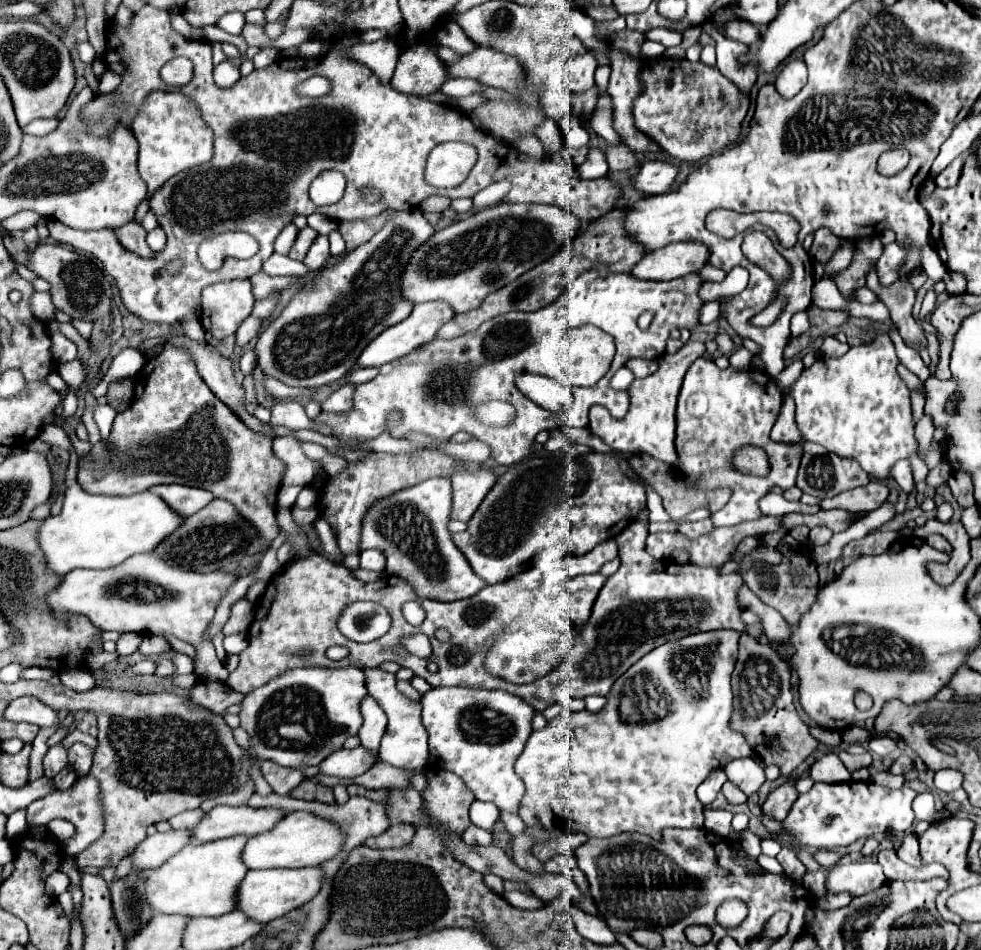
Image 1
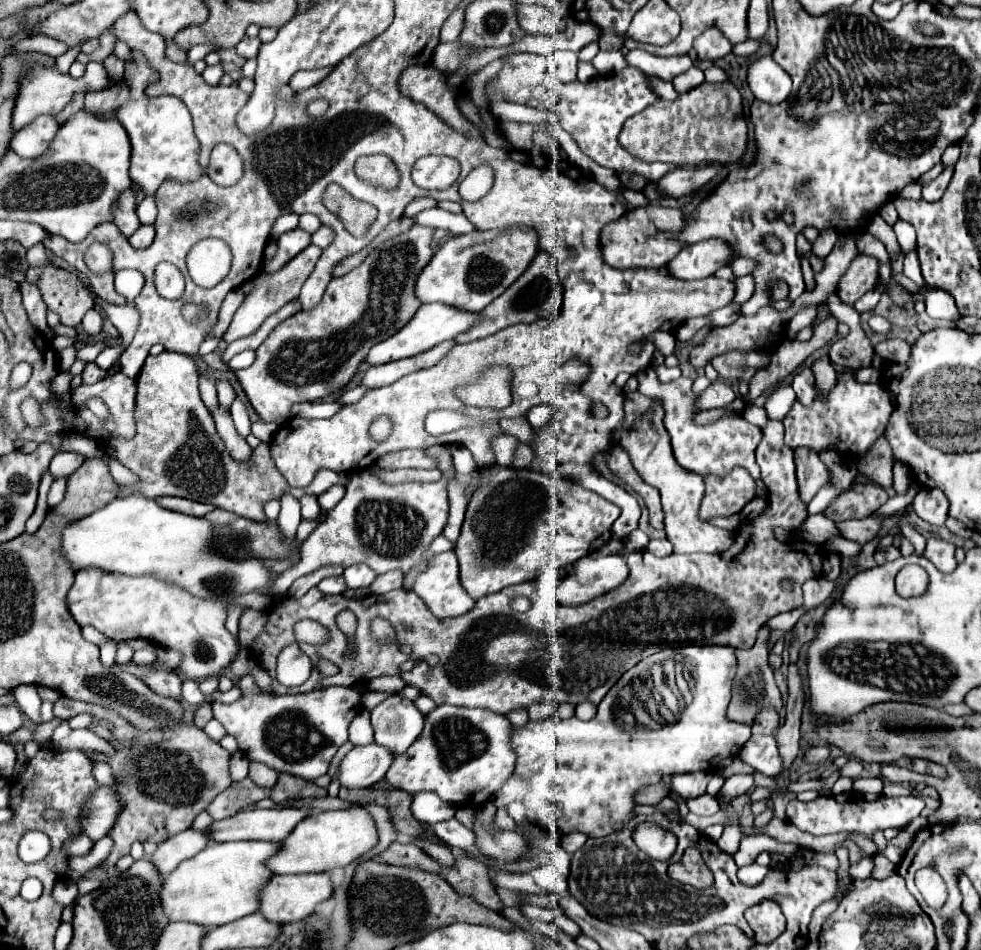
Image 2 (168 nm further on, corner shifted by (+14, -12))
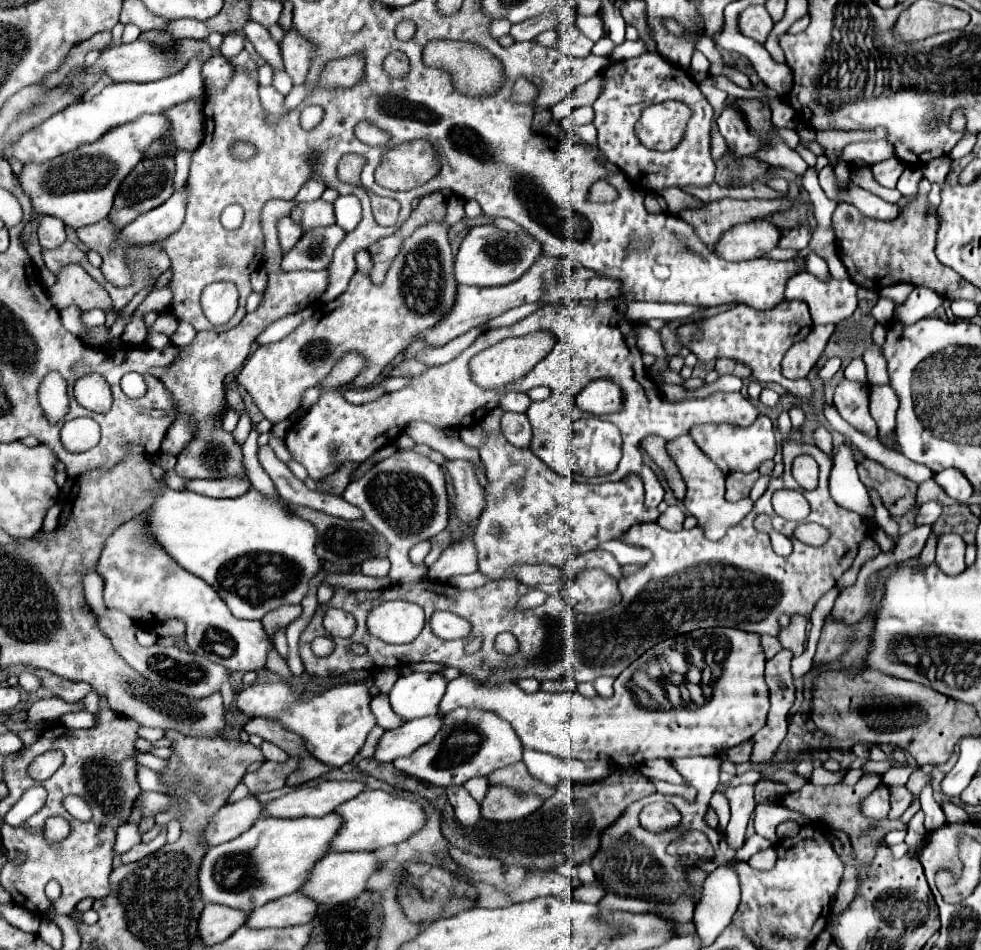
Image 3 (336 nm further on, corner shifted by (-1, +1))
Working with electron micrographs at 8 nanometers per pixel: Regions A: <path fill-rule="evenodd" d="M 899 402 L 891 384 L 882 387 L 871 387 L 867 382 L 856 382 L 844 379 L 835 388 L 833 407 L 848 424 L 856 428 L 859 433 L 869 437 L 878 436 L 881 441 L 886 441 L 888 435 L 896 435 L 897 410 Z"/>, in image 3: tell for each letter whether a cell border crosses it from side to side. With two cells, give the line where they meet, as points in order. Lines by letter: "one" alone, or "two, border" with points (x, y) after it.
A: two, border (871, 387), (868, 390), (868, 410), (875, 423), (877, 435)

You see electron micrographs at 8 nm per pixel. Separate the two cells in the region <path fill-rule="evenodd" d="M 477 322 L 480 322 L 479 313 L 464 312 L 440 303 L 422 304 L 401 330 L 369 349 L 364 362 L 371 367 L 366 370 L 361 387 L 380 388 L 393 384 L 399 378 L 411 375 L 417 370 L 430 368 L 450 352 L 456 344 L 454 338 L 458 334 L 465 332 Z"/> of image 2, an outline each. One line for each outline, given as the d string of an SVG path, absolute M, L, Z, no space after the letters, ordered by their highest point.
M440 303L422 304L415 311L413 318L409 319L409 322L401 330L378 344L374 344L369 349L364 362L369 366L379 366L380 364L416 356L441 342L454 340L458 334L465 332L477 322L480 322L479 313L464 312Z
M454 340L444 341L416 356L380 364L379 366L371 366L366 370L367 372L365 372L360 385L372 389L393 384L403 376L411 375L417 370L430 368L430 366L437 364L455 344Z

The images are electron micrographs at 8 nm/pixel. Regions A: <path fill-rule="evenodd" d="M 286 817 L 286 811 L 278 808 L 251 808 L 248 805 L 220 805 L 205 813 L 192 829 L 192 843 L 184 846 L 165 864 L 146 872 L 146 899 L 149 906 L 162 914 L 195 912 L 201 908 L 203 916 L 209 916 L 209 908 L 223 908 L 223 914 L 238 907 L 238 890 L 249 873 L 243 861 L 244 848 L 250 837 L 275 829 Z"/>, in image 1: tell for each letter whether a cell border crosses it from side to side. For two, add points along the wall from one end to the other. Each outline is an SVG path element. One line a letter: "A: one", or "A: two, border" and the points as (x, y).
A: two, border (249, 837), (246, 834), (238, 834), (202, 843), (193, 842)

